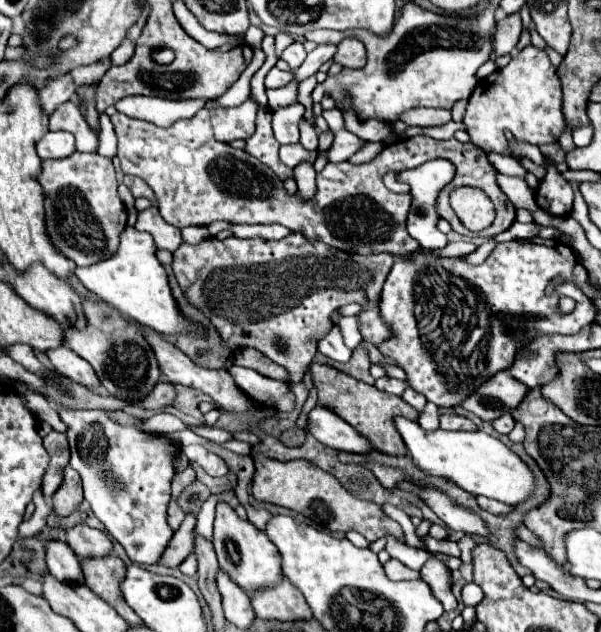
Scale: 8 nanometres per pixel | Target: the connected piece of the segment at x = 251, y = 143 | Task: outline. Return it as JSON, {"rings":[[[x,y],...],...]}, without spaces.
{"rings":[[[259,108],[259,112],[257,112],[257,130],[255,130],[255,134],[247,140],[245,150],[247,150],[251,156],[259,158],[263,164],[267,164],[281,180],[291,178],[293,170],[287,168],[287,166],[279,160],[279,142],[275,140],[273,130],[271,130],[271,110]]]}

